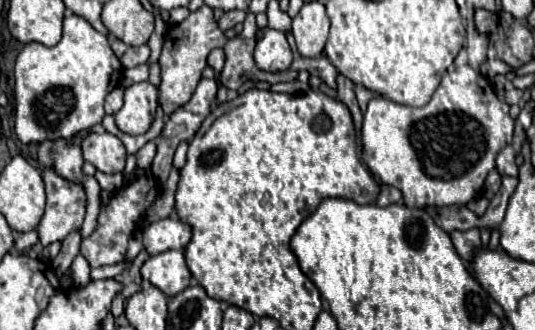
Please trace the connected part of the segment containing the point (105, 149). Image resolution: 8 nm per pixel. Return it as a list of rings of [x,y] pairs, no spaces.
[[[108,132],[88,134],[82,140],[82,154],[84,154],[84,160],[92,162],[96,166],[96,170],[100,170],[104,174],[124,172],[126,156],[128,156],[124,144]]]

